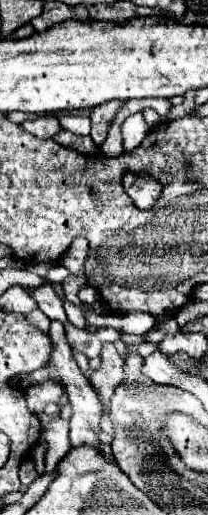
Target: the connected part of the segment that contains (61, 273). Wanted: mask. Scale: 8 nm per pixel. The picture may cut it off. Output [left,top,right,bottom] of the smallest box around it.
[45,265,70,284]

